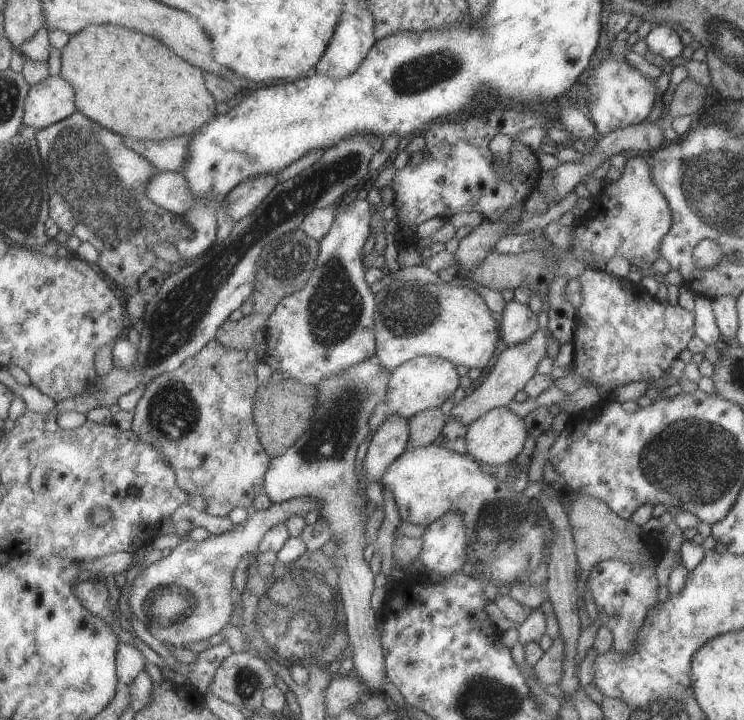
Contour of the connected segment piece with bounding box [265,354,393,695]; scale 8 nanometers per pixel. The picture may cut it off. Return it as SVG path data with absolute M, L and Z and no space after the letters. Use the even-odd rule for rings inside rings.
M377 354L343 373L325 378L317 386L319 395L314 420L294 446L282 456L273 458L265 490L275 503L288 503L302 497L323 503L321 516L332 524L333 538L340 542L342 596L349 616L354 673L366 683L369 694L374 695L387 694L386 686L391 680L378 610L372 606L372 598L376 596L376 574L370 570L370 562L364 556L368 518L372 512L368 512L369 499L358 475L358 450L372 436L370 420L376 414L376 408L380 404L388 406L392 378L393 371L382 364Z

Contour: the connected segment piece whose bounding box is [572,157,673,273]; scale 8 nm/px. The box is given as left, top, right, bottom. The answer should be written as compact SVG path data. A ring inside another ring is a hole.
M632 157L625 162L621 178L612 183L603 185L598 194L591 198L592 206L584 215L580 226L572 225L575 229L575 246L591 251L594 255L606 261L616 256L616 253L625 256L634 264L634 268L642 273L649 273L651 264L661 255L659 254L659 242L670 230L673 223L673 214L667 198L656 187L652 180L651 166L648 160L642 157Z

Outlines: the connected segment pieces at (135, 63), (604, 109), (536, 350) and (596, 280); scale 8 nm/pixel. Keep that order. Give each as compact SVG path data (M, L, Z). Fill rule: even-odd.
M115 24L94 25L73 35L62 51L62 73L77 89L80 111L102 126L147 141L163 141L192 135L217 118L218 99L209 89L206 72L180 56L165 42L145 32Z
M625 58L604 59L588 76L584 86L586 90L582 92L582 97L588 103L589 119L594 121L603 135L607 135L610 131L644 123L644 120L650 116L656 100L661 97L658 96L656 81L646 78Z
M551 328L540 329L536 334L519 345L508 346L504 352L502 352L500 359L496 363L496 366L490 372L488 378L483 382L482 386L477 388L472 395L467 396L464 400L456 405L452 410L450 418L459 418L462 422L472 425L481 416L492 412L494 409L502 407L510 407L511 402L517 398L518 393L522 392L527 386L530 380L538 374L540 370L540 364L550 356L550 342L555 340Z
M586 268L578 278L582 283L584 300L577 309L572 373L574 377L583 376L590 385L597 388L601 400L596 404L616 401L614 390L624 384L641 380L647 382L664 380L664 378L672 376L670 369L673 360L678 358L678 354L688 346L688 342L695 336L694 311L688 311L678 303L674 306L668 303L662 304L655 295L650 295L640 282L632 283L630 280L618 279L606 270Z

